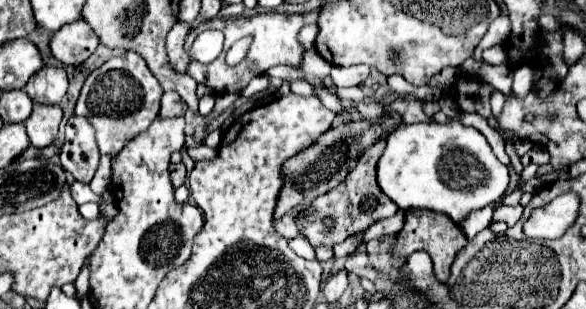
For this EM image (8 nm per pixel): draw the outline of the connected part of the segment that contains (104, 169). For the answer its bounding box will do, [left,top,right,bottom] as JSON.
[90,156,112,196]

